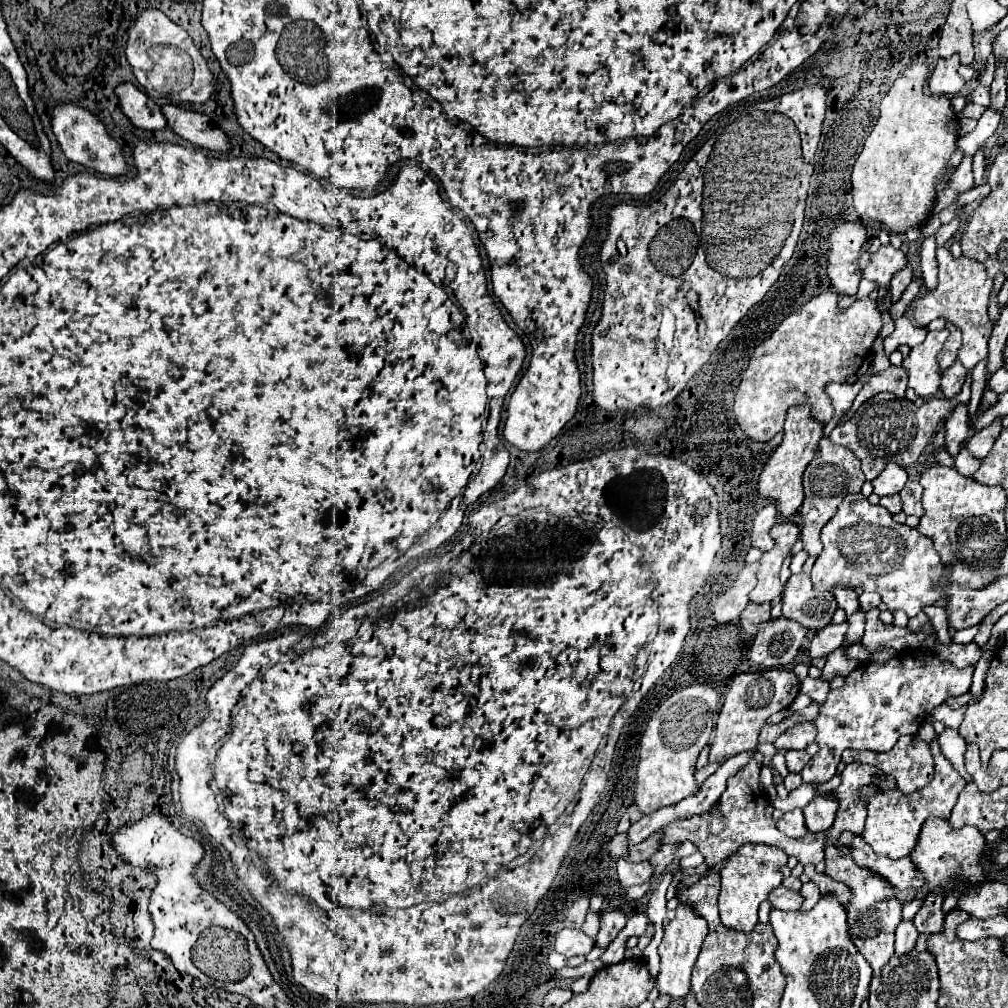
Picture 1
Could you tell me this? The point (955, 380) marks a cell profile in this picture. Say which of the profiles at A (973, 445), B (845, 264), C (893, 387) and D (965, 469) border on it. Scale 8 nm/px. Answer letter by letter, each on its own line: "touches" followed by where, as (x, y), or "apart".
A: apart
B: apart
C: apart
D: apart

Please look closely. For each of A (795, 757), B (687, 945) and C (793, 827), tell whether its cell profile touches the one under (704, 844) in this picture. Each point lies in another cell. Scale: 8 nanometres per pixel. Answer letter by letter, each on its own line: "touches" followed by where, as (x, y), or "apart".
A: apart
B: apart
C: touches (786, 834)

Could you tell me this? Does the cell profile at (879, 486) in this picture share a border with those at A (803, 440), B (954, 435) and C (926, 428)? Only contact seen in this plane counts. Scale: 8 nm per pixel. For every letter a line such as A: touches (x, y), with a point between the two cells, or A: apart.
A: apart
B: apart
C: touches (886, 466)

